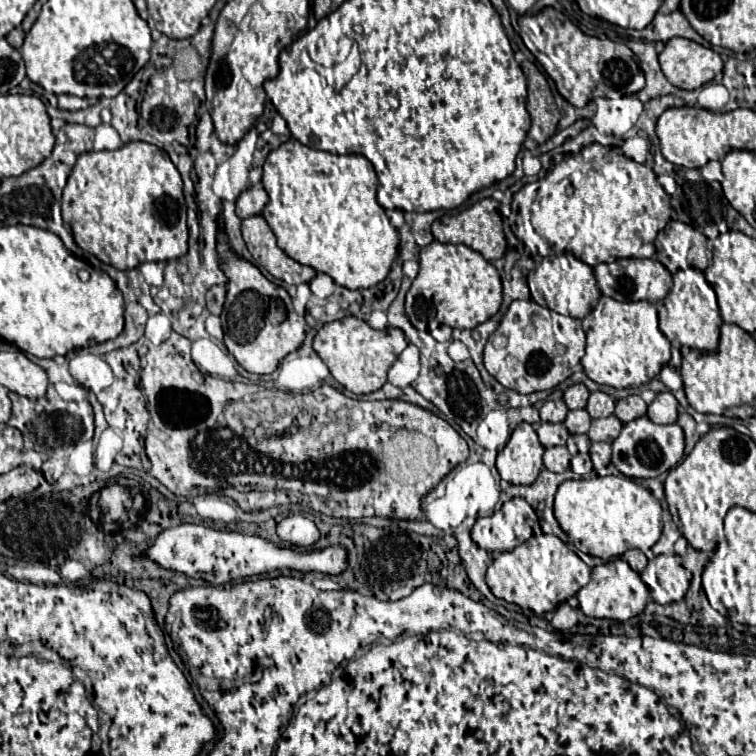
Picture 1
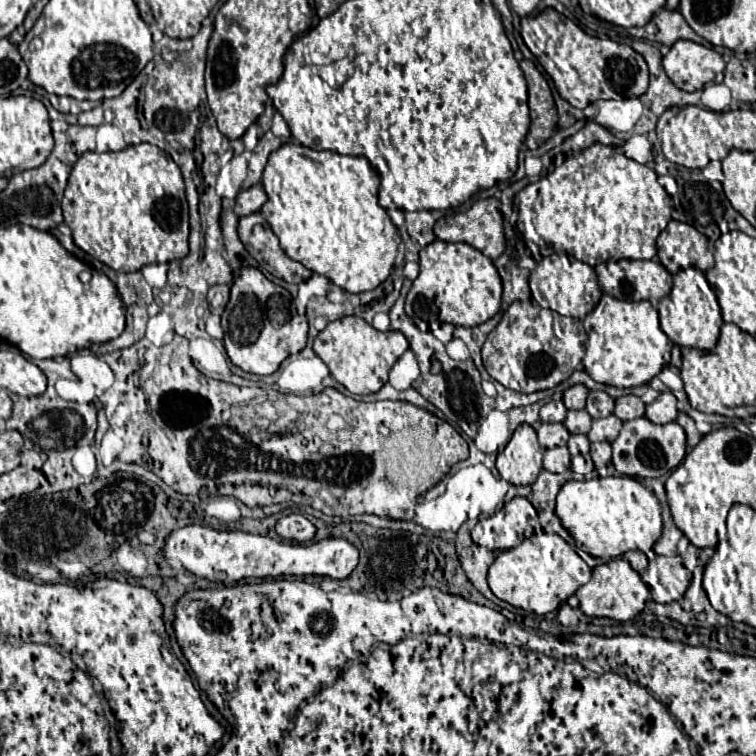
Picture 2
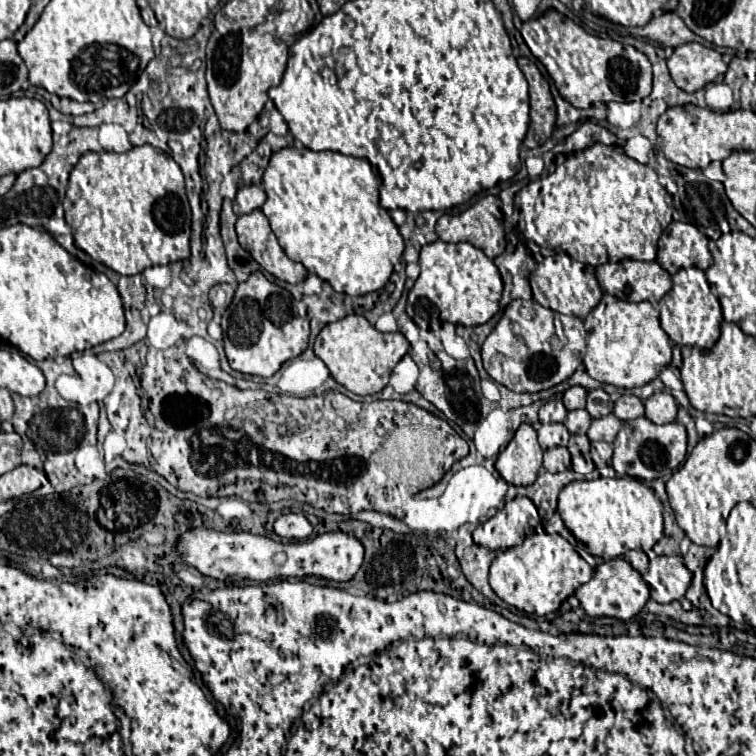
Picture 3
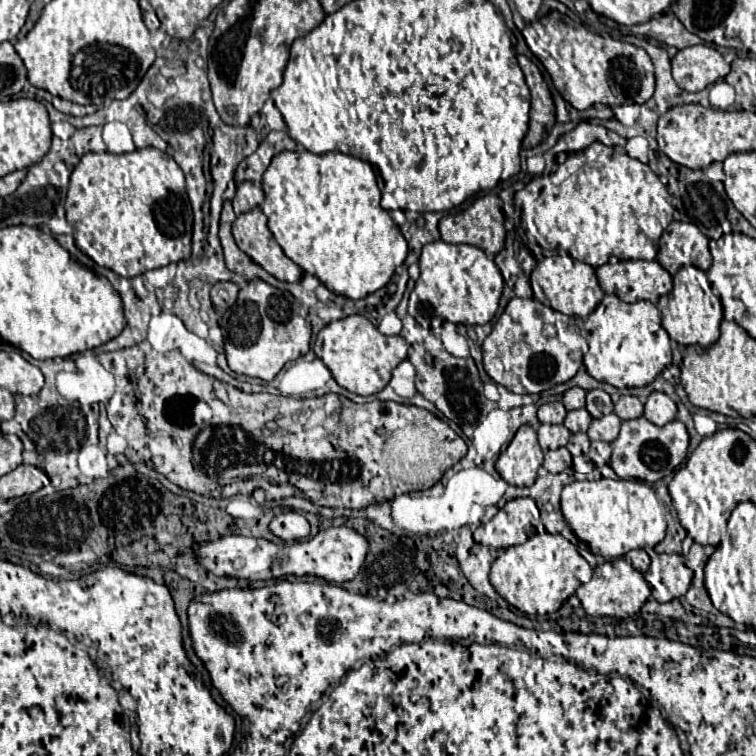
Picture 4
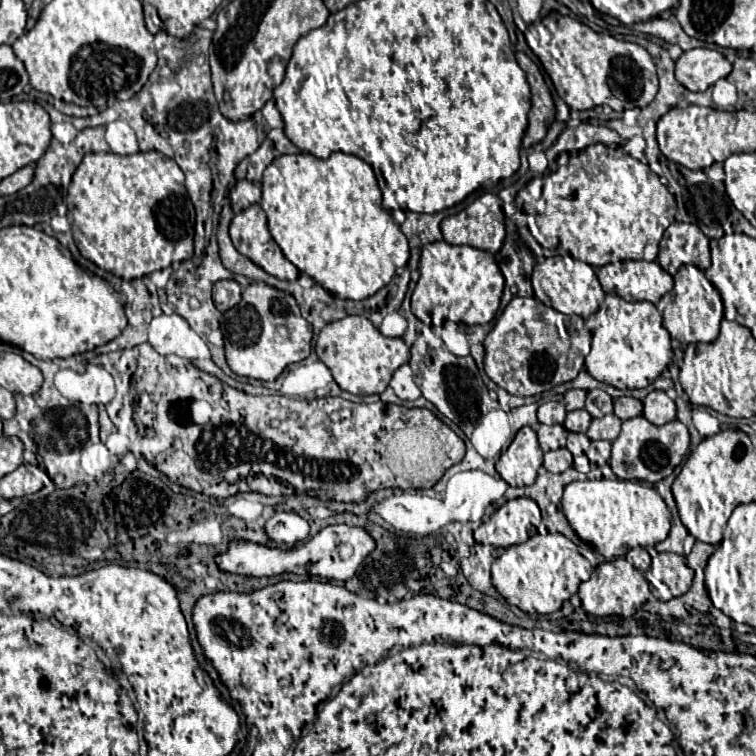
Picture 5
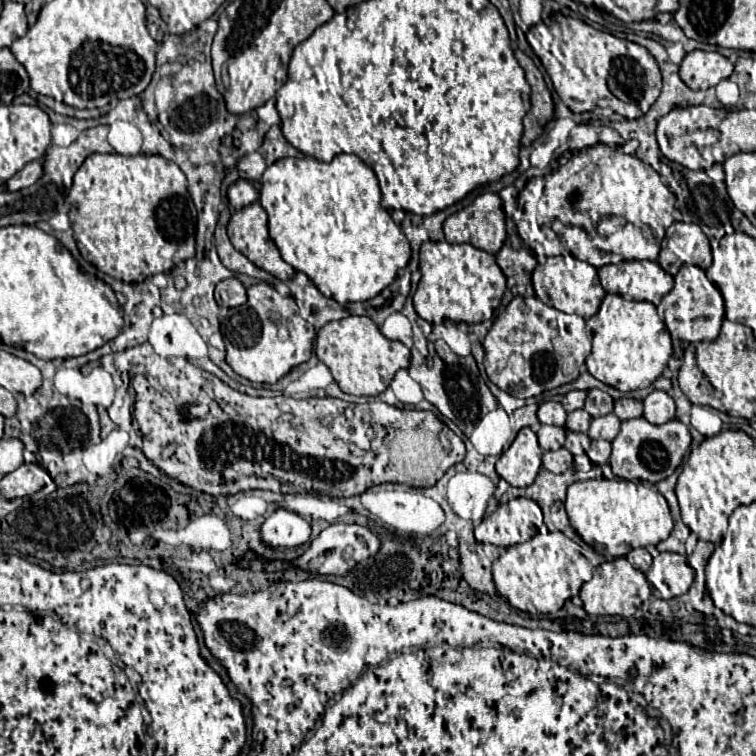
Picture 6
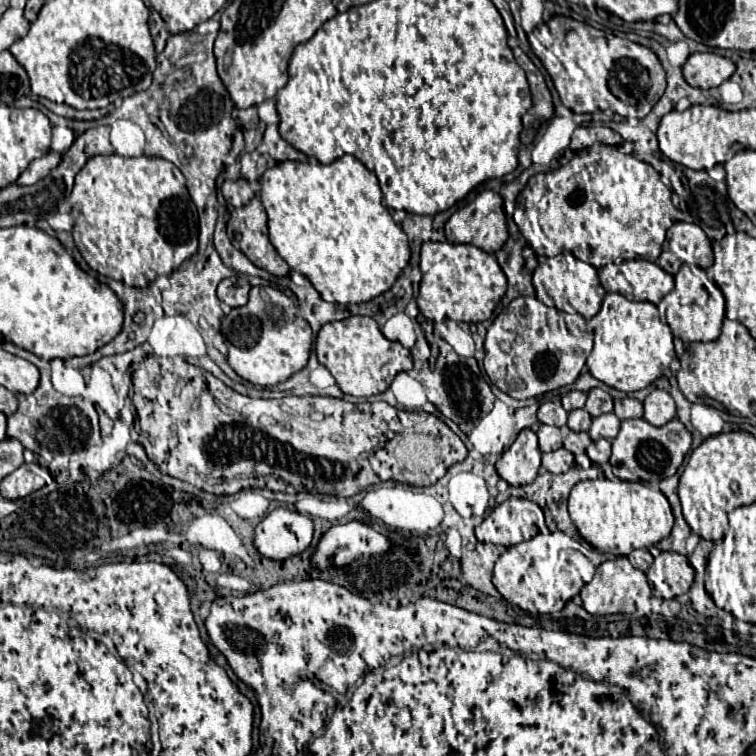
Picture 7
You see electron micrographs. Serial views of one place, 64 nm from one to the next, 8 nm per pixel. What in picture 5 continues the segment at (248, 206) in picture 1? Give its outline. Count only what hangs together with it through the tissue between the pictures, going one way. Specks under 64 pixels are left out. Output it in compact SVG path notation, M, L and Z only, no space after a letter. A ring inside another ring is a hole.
M240 180L232 190L230 190L230 202L232 202L232 210L240 212L246 206L252 206L256 202L260 202L260 188L254 186L248 180Z

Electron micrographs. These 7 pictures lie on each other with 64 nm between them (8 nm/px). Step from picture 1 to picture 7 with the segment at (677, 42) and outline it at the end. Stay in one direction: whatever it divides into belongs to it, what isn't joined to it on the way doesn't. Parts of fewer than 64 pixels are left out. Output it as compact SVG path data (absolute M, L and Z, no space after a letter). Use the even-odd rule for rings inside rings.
M714 52L690 54L690 58L682 66L686 82L694 88L704 88L704 90L720 86L734 74L734 70L736 64L730 58L724 58Z

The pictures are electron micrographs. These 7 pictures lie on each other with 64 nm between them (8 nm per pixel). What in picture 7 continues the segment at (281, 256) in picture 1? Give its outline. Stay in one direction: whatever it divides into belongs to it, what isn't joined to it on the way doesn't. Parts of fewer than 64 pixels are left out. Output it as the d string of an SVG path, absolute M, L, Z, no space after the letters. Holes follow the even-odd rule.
M254 196L246 206L232 210L228 220L228 238L254 266L268 270L274 276L288 274L288 264L278 256L268 240L266 210L258 196Z

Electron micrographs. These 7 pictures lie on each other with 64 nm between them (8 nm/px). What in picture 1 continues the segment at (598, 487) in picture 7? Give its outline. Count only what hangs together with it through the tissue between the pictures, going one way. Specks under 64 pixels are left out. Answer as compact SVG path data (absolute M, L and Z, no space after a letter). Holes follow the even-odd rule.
M626 476L562 482L556 492L554 516L578 550L602 560L618 558L632 548L648 552L662 534L662 508L658 500L648 488Z

